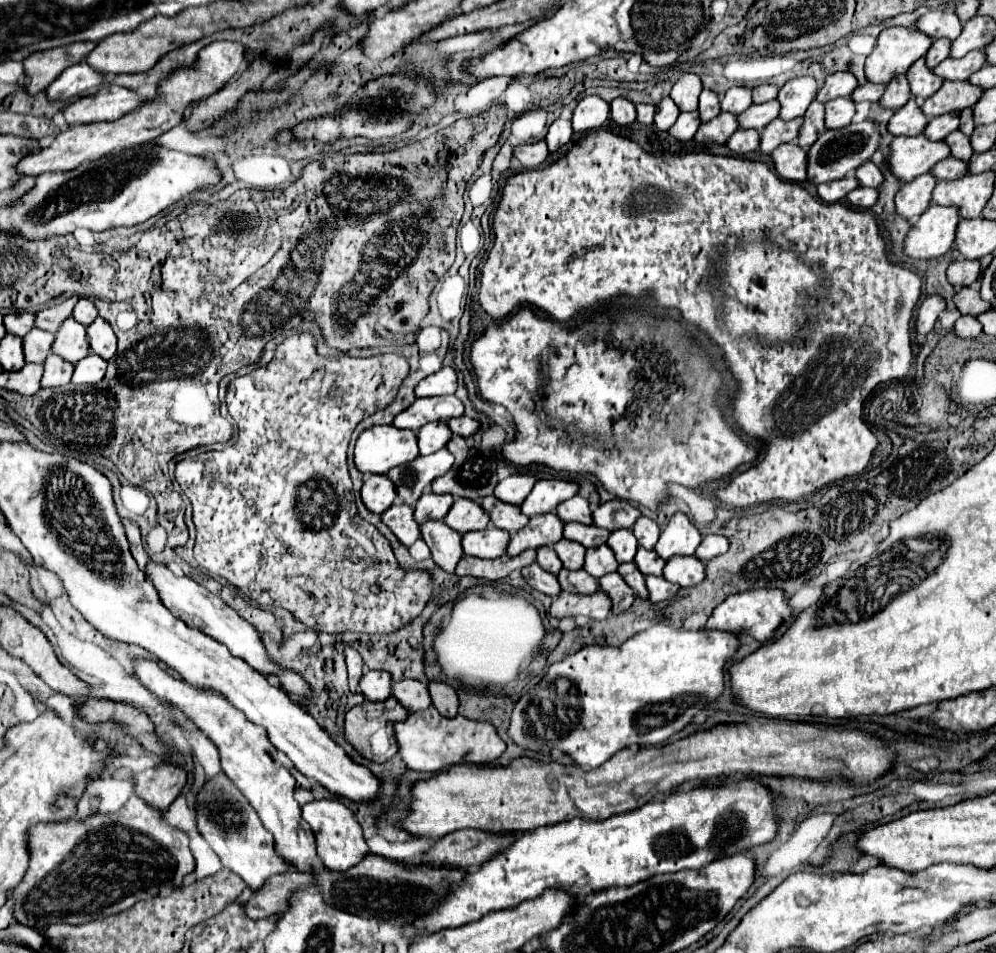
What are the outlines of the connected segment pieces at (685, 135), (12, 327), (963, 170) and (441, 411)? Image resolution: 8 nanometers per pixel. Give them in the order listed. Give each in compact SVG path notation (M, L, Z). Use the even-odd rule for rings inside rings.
M693 111L693 113L681 113L675 121L675 125L669 129L669 135L673 139L677 139L679 143L687 143L693 139L693 135L697 133L697 127L701 125L699 121L699 113Z
M31 313L5 315L5 329L11 335L23 337L23 335L27 335L33 329L33 325L35 325L35 315L31 315Z
M947 157L943 161L939 161L939 165L935 165L935 169L931 169L933 177L937 177L937 181L951 181L951 179L959 179L967 175L967 163L965 161L955 161L955 157Z
M455 395L427 397L427 399L417 399L411 407L401 411L395 417L393 425L397 429L417 431L431 421L447 421L459 415L463 415L463 403Z

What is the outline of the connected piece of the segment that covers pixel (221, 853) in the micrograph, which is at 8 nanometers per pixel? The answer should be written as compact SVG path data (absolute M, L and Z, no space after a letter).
M217 773L215 777L207 779L195 797L195 811L197 811L197 829L215 855L221 859L221 865L231 869L233 873L241 875L249 889L259 889L271 875L285 873L291 867L275 853L273 837L261 825L259 815L251 807L251 803L227 781L225 773Z

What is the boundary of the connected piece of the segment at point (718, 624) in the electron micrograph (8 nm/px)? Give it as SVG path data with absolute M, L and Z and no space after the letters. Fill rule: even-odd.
M753 589L737 595L729 595L721 605L717 605L705 623L707 631L729 631L735 635L751 635L753 639L765 643L773 637L775 629L791 619L791 609L787 597L779 589Z

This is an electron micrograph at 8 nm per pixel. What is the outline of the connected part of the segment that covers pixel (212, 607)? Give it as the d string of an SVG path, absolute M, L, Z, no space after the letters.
M149 561L147 569L145 569L145 577L147 581L151 581L151 585L157 589L159 599L163 601L163 605L175 615L179 617L183 623L187 623L191 629L199 629L205 635L209 635L211 639L223 643L231 653L235 653L235 657L241 657L243 661L247 661L253 669L257 669L263 675L275 675L279 679L279 683L283 685L283 689L287 689L291 695L301 695L301 697L311 697L311 689L305 683L305 679L297 673L291 673L287 669L279 669L269 657L267 651L259 639L259 633L255 631L253 625L249 625L247 621L243 621L243 617L233 611L231 607L227 607L219 597L215 597L211 591L207 591L205 587L201 587L199 583L195 583L191 577L183 575L177 577L173 575L173 571L167 569L167 565L159 563L159 561Z

